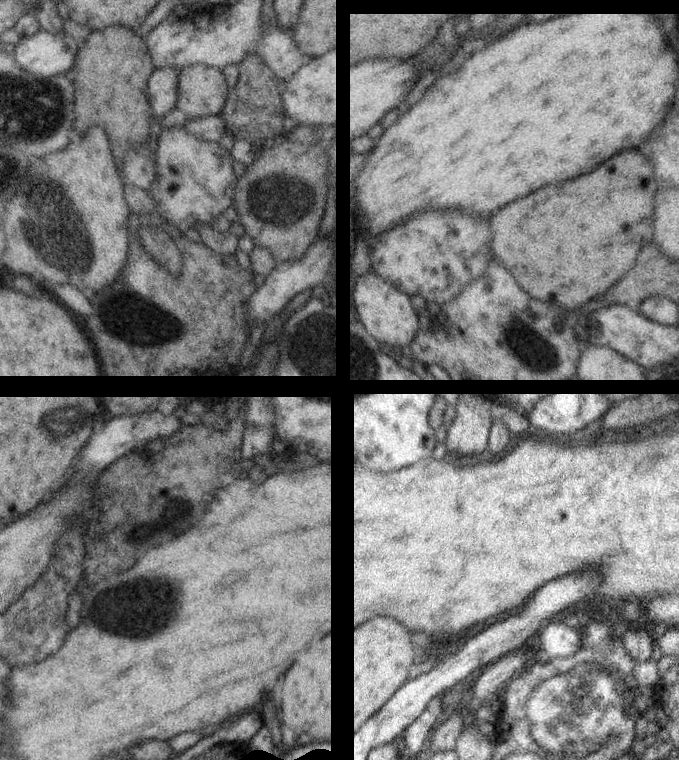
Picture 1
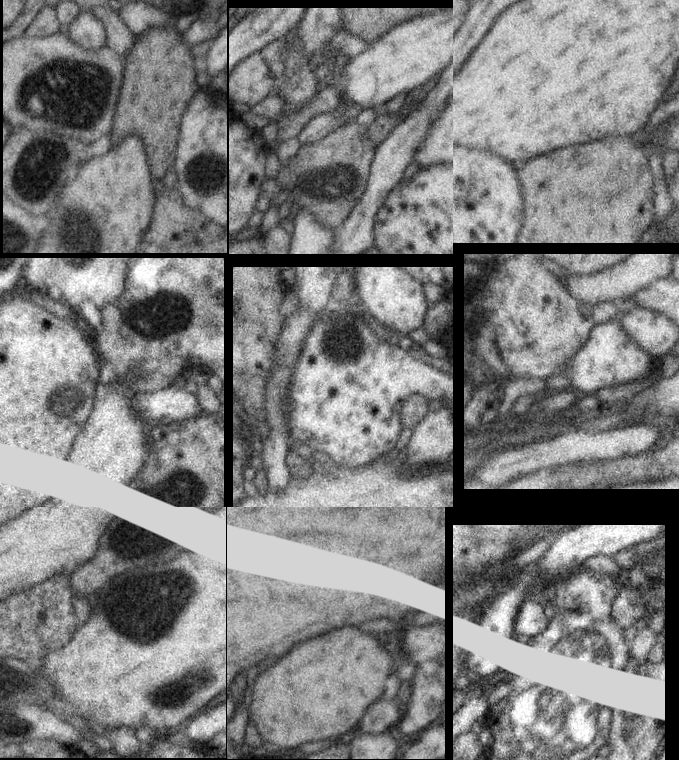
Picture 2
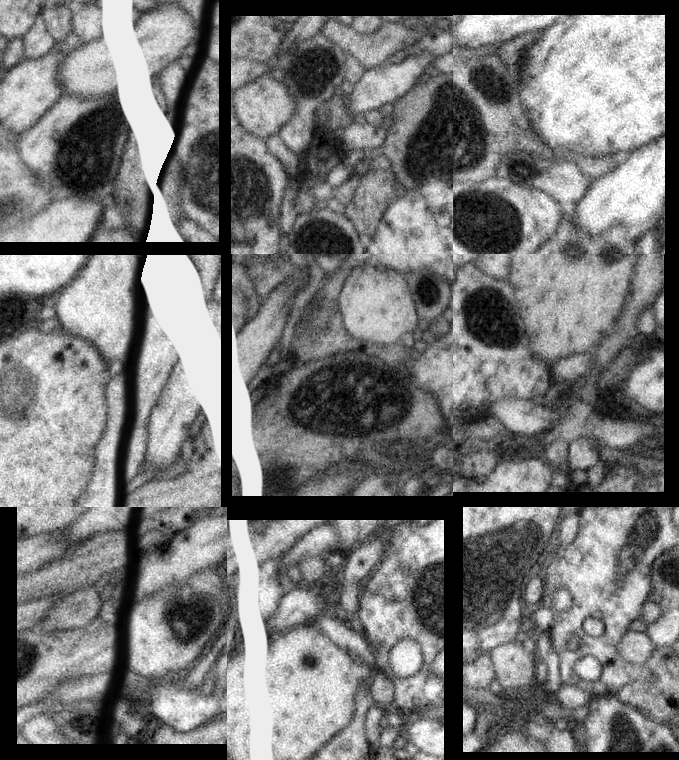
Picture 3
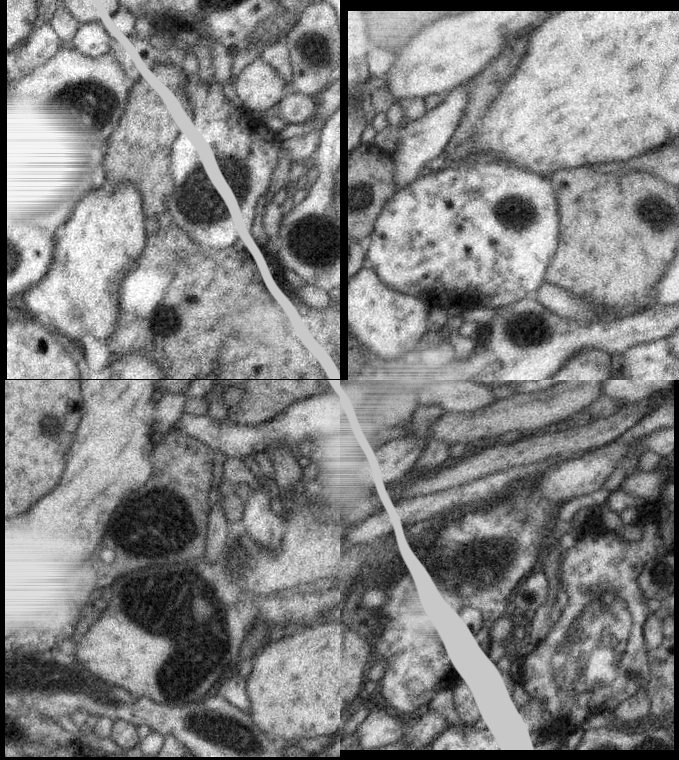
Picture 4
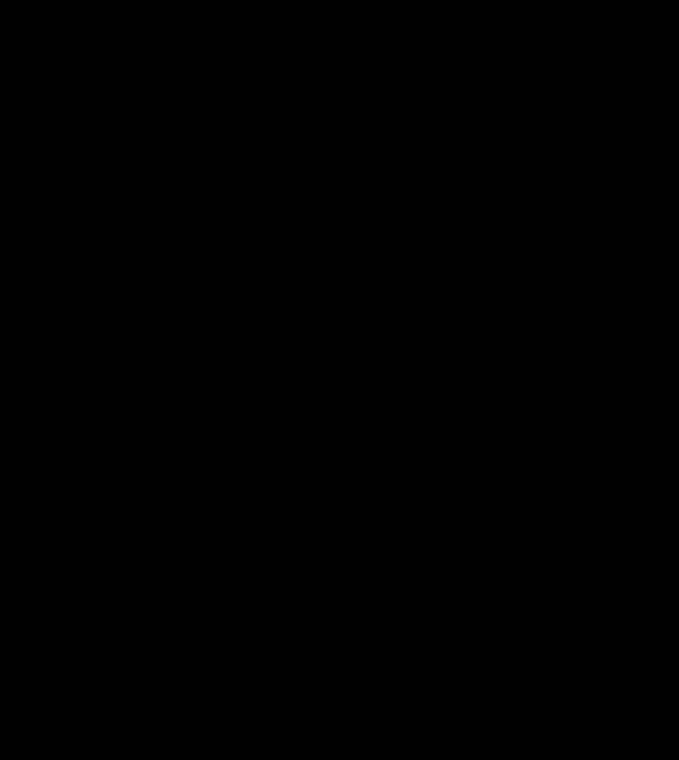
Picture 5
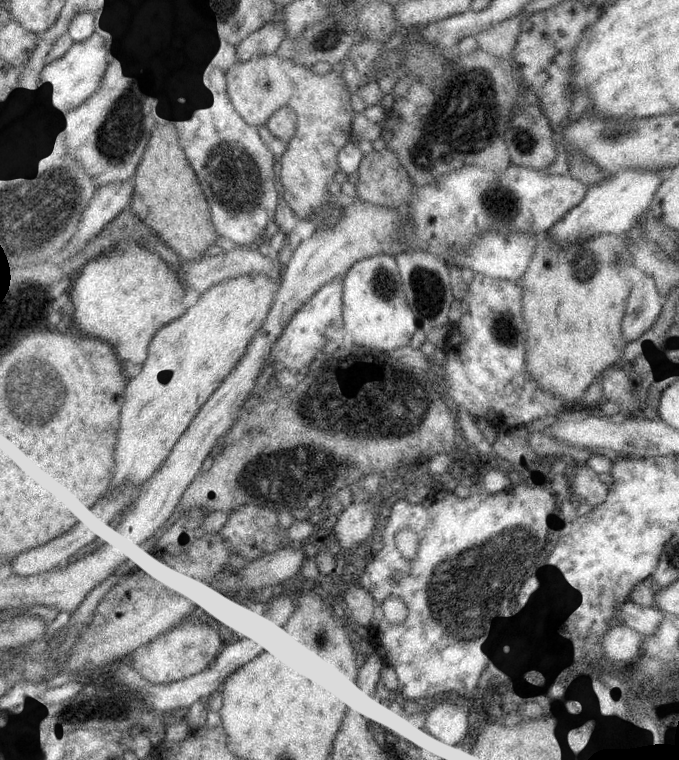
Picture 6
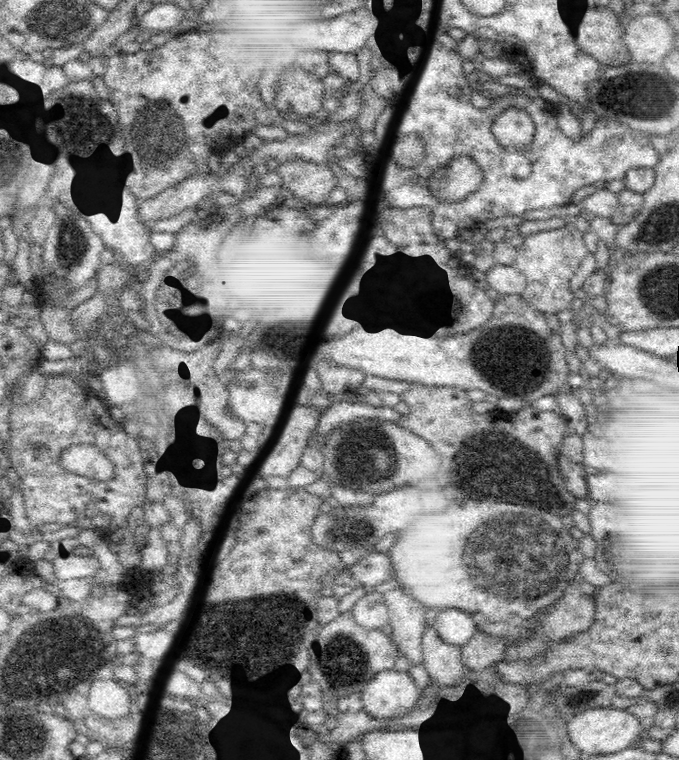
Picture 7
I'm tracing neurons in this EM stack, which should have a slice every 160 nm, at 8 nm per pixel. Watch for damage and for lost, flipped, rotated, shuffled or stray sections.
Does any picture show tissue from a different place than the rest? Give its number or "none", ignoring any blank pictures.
7

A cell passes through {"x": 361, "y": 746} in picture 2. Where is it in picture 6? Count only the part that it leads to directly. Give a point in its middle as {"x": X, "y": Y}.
{"x": 447, "y": 723}

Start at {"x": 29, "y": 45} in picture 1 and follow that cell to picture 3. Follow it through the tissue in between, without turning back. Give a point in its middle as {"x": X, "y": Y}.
{"x": 88, "y": 25}

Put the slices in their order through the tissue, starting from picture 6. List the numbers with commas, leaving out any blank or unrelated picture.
6, 3, 4, 2, 1

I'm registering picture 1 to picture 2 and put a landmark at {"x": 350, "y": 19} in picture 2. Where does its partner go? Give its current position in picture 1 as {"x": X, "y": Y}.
{"x": 316, "y": 28}

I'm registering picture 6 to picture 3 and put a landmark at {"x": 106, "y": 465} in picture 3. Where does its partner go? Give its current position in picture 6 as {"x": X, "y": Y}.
{"x": 113, "y": 455}

